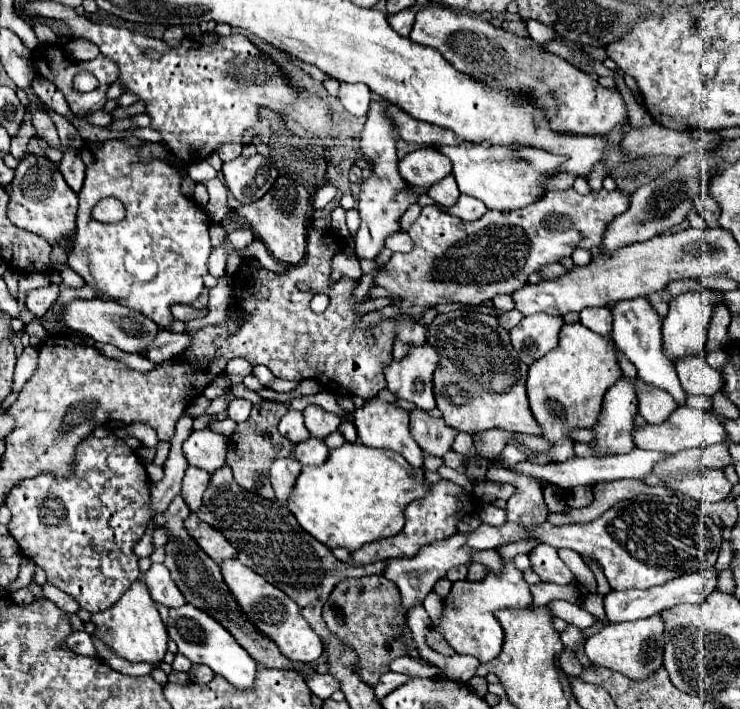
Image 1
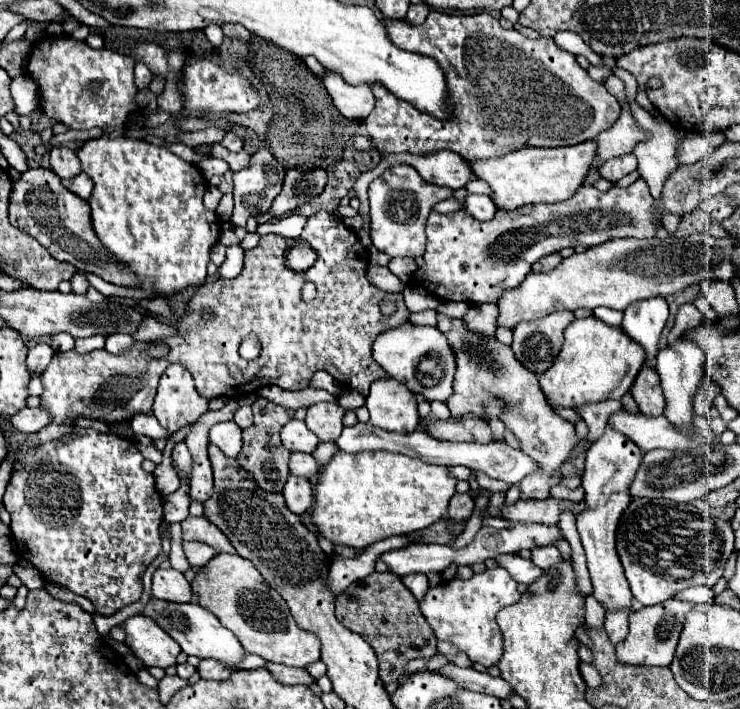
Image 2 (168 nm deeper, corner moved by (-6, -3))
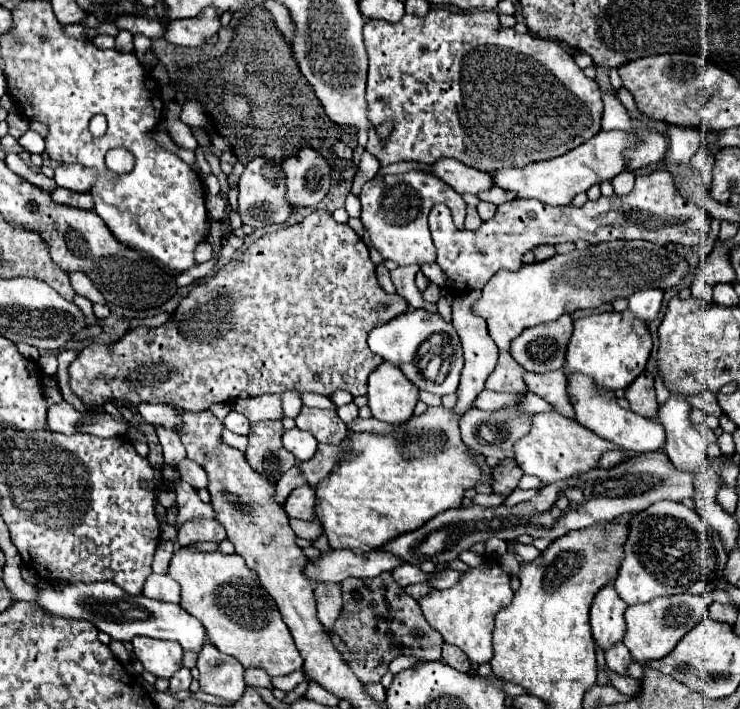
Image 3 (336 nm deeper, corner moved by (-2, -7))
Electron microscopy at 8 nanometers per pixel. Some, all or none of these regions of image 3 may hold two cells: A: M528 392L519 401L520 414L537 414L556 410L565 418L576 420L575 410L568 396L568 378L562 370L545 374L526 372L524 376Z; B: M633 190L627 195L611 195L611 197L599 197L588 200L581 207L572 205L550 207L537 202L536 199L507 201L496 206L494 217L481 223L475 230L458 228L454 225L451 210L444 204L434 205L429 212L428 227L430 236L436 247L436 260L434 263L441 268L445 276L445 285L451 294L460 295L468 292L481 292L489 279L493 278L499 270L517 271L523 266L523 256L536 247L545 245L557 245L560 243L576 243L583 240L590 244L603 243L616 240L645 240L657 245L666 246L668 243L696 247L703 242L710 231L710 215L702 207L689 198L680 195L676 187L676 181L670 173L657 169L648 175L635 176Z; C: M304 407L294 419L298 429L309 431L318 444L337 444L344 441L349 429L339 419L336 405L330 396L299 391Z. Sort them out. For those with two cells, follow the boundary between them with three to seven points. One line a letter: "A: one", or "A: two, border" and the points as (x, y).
A: two, border (528, 390), (540, 395), (554, 409)
B: one
C: two, border (304, 406), (333, 408), (335, 410)

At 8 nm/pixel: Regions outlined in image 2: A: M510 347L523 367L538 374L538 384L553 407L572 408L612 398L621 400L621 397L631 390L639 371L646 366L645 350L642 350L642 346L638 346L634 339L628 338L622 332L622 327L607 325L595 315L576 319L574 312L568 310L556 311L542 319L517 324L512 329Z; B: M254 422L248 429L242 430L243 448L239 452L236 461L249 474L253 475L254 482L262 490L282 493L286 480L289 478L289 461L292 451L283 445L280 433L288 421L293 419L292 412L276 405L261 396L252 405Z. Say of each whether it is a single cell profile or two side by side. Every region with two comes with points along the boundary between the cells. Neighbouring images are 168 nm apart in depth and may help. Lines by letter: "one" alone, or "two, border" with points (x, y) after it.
A: two, border (575, 319), (564, 329), (561, 348), (552, 363), (543, 372), (538, 374)
B: one

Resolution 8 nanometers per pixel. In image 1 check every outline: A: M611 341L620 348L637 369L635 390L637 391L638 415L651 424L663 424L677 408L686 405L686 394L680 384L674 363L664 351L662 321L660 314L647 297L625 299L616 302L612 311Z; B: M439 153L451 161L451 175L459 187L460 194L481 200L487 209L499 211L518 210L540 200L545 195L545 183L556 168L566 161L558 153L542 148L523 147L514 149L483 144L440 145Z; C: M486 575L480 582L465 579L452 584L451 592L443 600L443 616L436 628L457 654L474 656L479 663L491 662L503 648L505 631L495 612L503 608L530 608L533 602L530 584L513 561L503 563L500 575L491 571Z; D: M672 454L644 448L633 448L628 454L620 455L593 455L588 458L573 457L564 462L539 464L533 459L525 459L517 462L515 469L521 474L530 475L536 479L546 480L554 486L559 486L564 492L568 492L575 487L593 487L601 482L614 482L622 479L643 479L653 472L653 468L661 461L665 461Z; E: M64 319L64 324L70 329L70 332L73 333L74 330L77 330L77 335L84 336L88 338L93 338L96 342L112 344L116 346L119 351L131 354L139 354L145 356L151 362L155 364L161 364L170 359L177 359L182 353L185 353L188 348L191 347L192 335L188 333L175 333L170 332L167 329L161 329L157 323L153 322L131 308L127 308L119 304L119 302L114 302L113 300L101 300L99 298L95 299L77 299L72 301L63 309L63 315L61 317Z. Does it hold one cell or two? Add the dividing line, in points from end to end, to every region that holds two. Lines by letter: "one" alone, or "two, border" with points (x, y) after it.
A: two, border (637, 378), (663, 389), (680, 406)
B: one
C: one
D: one
E: two, border (162, 329), (156, 334), (148, 349), (141, 354)

